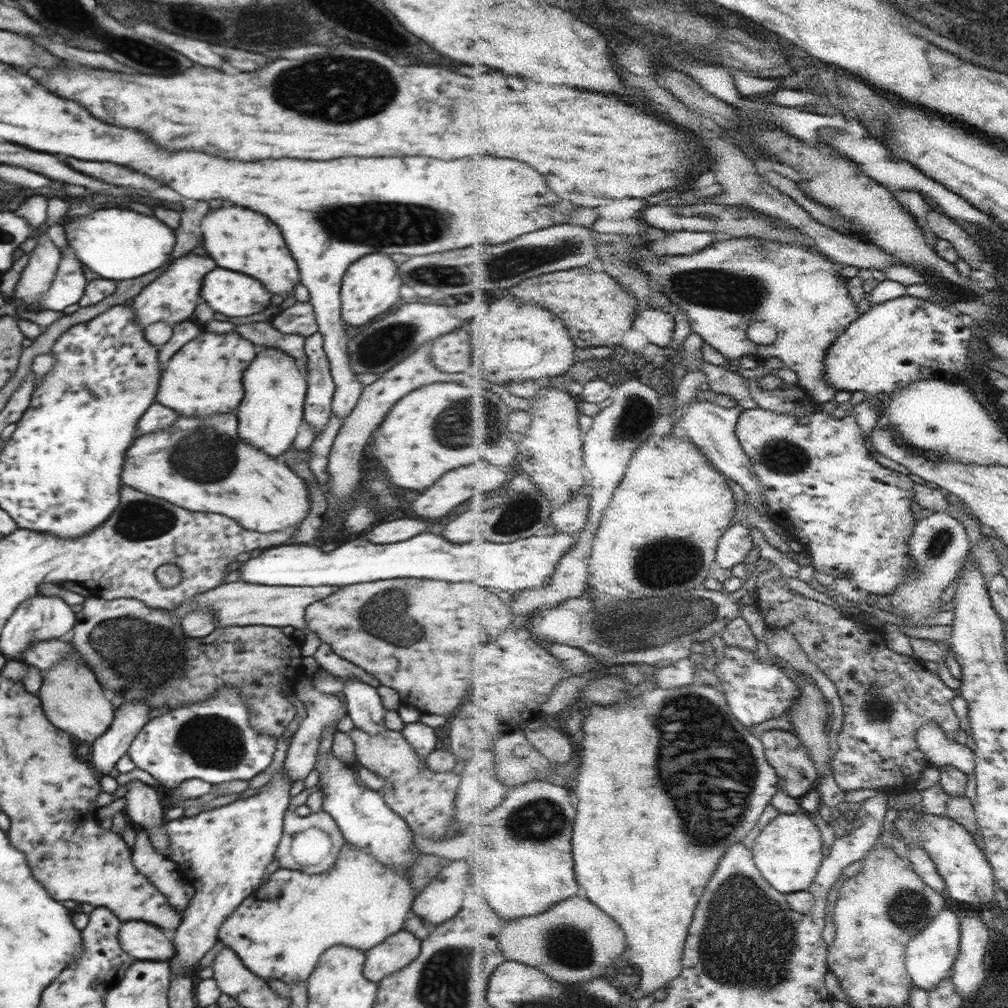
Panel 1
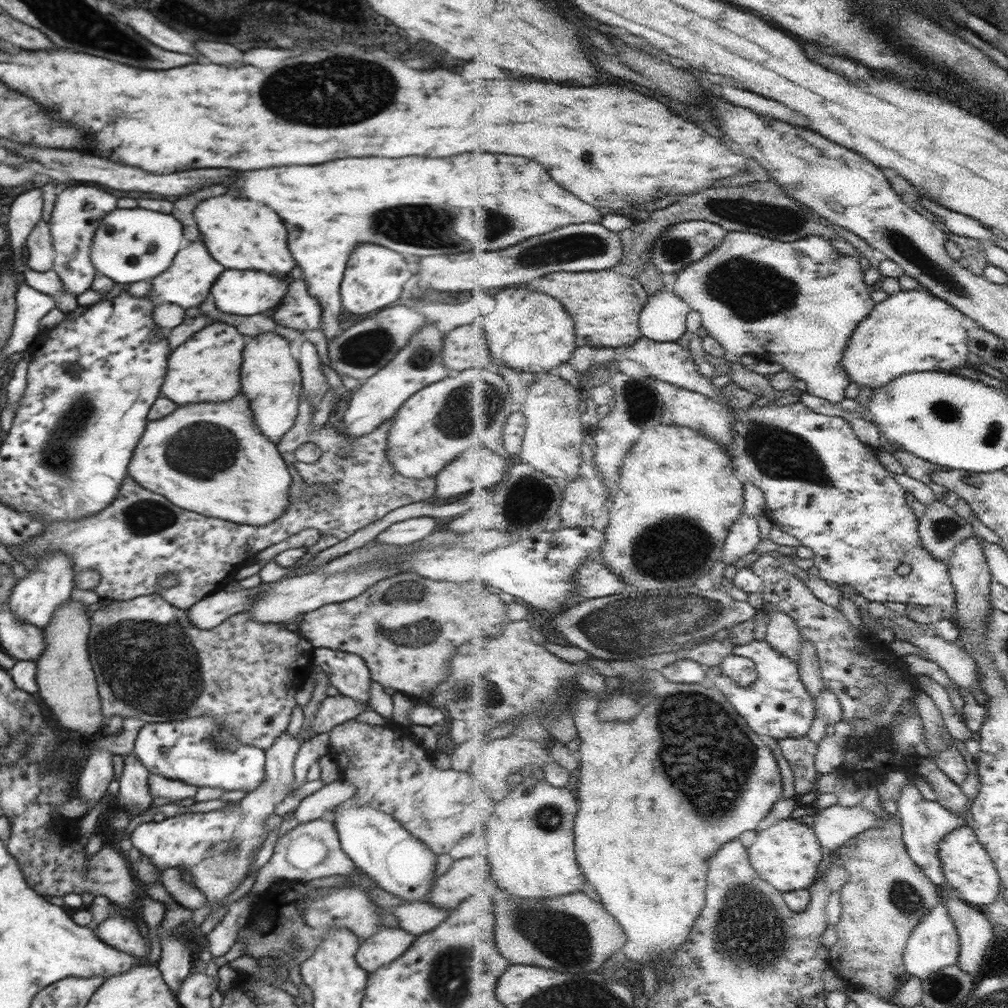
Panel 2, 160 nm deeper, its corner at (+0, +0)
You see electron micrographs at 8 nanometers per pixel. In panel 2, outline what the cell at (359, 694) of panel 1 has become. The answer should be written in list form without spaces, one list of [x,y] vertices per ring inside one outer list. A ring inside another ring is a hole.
[[[316,648],[312,655],[313,664],[322,668],[340,695],[363,702],[369,709],[372,680],[369,668],[360,655],[326,648]]]

